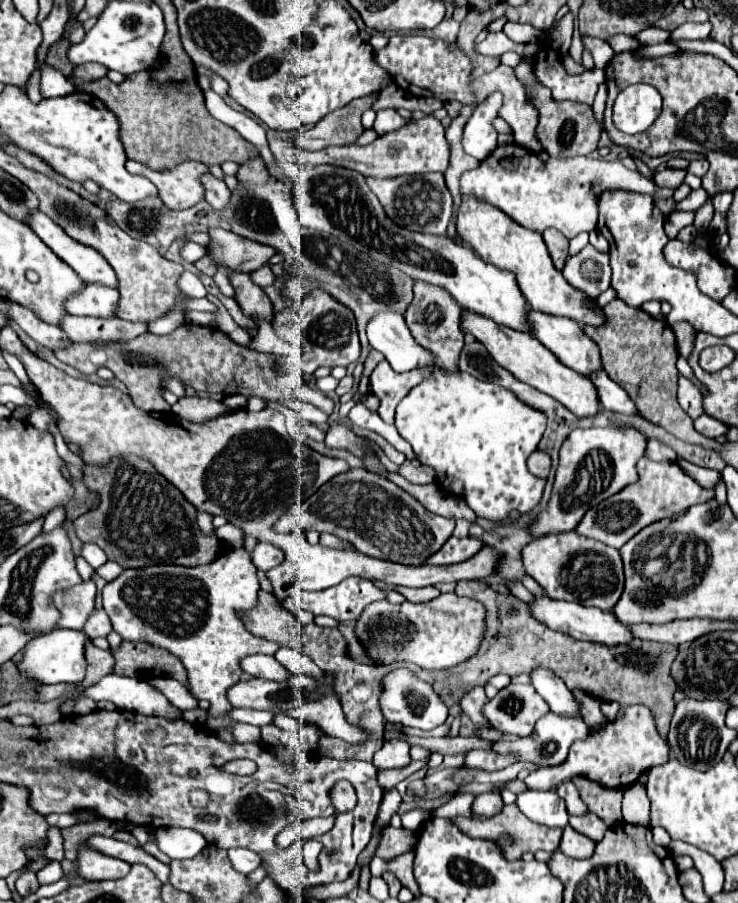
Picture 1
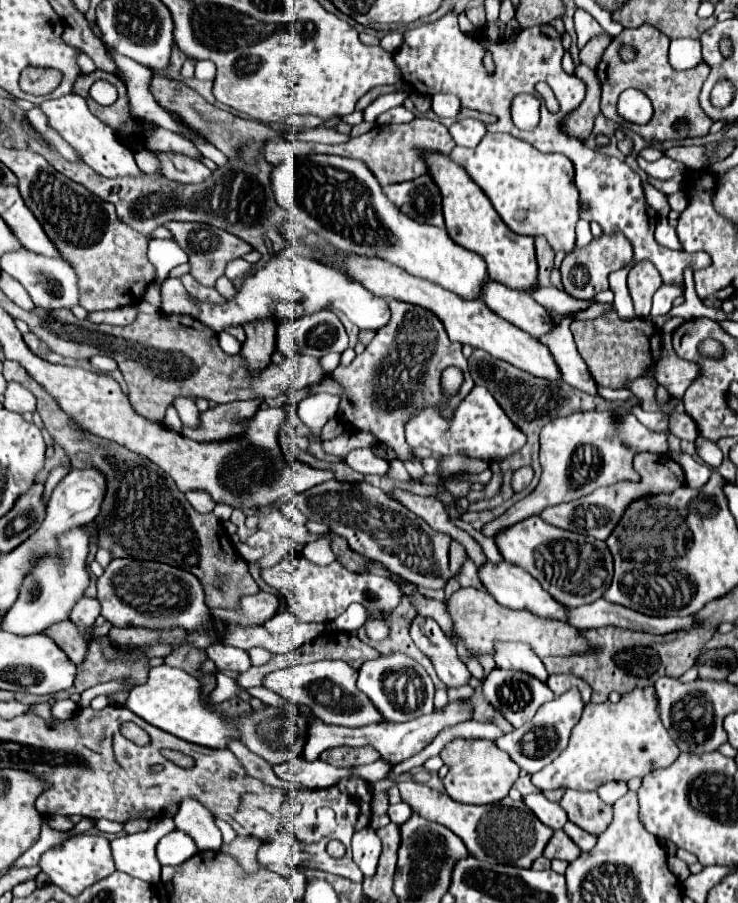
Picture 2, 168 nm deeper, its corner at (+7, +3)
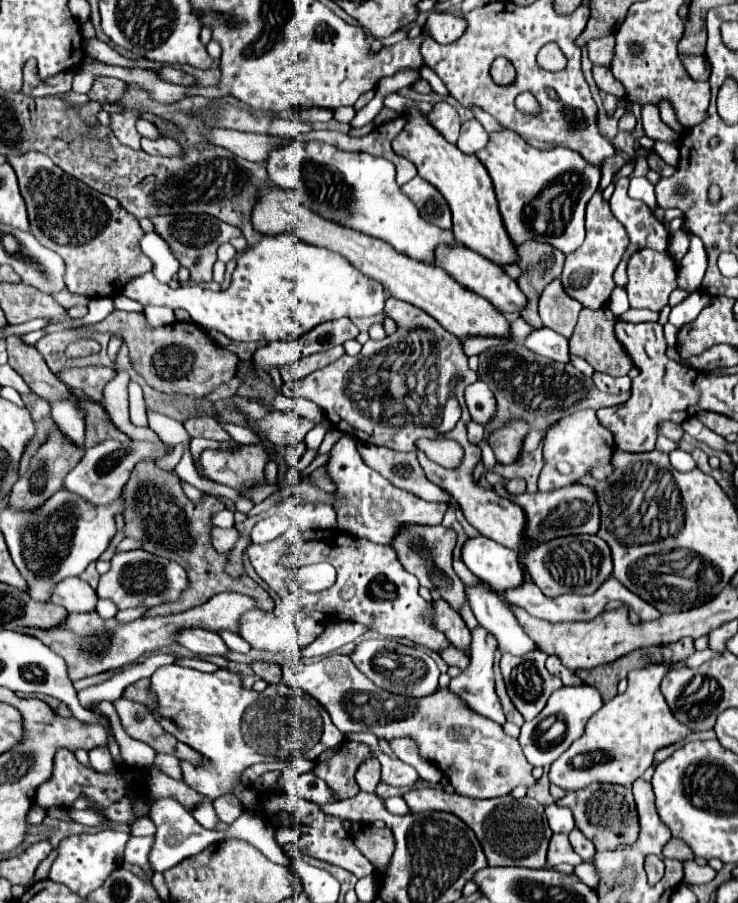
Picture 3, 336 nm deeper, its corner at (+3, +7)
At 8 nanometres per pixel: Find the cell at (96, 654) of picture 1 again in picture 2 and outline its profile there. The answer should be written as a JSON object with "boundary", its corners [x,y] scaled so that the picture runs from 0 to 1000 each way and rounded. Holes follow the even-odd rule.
{"boundary":[[[83,688],[72,694],[66,694],[61,701],[66,705],[72,705],[72,710],[77,710],[77,714],[83,714],[83,719],[88,719],[88,723],[102,736],[107,736],[115,730],[121,710],[96,688]]]}

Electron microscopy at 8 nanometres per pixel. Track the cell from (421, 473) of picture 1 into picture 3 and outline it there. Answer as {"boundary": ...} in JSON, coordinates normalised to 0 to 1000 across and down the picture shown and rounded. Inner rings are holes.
{"boundary":[[[692,464],[687,471],[692,473],[679,473],[661,485],[676,513],[698,513],[706,504],[709,488],[717,480],[717,468],[709,464]]]}

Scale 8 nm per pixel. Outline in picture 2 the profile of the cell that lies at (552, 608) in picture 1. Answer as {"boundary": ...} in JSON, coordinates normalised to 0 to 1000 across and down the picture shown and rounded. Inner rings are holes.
{"boundary":[[[660,621],[657,628],[649,630],[649,639],[652,639],[652,646],[660,650],[660,654],[665,657],[665,661],[690,672],[690,674],[711,674],[711,677],[720,677],[725,679],[728,683],[736,683],[736,685],[752,685],[752,688],[760,688],[760,690],[771,690],[771,683],[768,683],[768,672],[757,666],[752,666],[711,630],[706,628],[698,628],[687,621],[682,623],[665,623]]]}

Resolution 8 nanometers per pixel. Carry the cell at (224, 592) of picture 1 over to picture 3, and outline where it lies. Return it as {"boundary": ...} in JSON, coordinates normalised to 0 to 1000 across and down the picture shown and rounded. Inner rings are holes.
{"boundary":[[[188,608],[188,610],[159,612],[150,619],[150,630],[134,641],[131,659],[150,663],[161,674],[175,674],[175,672],[188,672],[188,670],[210,672],[226,666],[237,666],[245,652],[251,652],[253,643],[256,643],[253,635],[240,621],[213,617],[202,610]]]}

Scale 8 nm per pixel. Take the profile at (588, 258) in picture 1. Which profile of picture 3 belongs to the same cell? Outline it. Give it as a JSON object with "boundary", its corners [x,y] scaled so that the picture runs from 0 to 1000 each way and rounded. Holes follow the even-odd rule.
{"boundary":[[[814,209],[801,218],[801,223],[795,227],[793,251],[795,251],[793,269],[782,278],[768,282],[766,296],[760,302],[760,313],[763,313],[763,320],[771,329],[782,331],[790,340],[809,344],[825,336],[828,322],[833,320],[831,302],[833,302],[833,298],[836,298],[850,271],[852,271],[852,262],[847,258],[847,251],[831,240],[825,225],[817,220]]]}

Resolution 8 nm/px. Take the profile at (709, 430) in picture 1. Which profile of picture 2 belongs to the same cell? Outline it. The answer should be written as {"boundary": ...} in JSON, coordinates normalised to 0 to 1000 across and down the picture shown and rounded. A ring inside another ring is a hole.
{"boundary":[[[912,457],[907,462],[907,477],[931,488],[942,488],[947,484],[947,473],[931,457]]]}

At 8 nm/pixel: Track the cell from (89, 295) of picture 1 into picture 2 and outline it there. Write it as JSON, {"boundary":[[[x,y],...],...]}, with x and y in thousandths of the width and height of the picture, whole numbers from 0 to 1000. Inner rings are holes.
{"boundary":[[[28,276],[23,280],[9,280],[1,287],[1,298],[20,307],[42,327],[45,336],[56,342],[96,342],[107,338],[107,307],[96,293],[88,289],[77,289],[69,285],[56,285],[50,280],[42,280],[37,276]]]}

